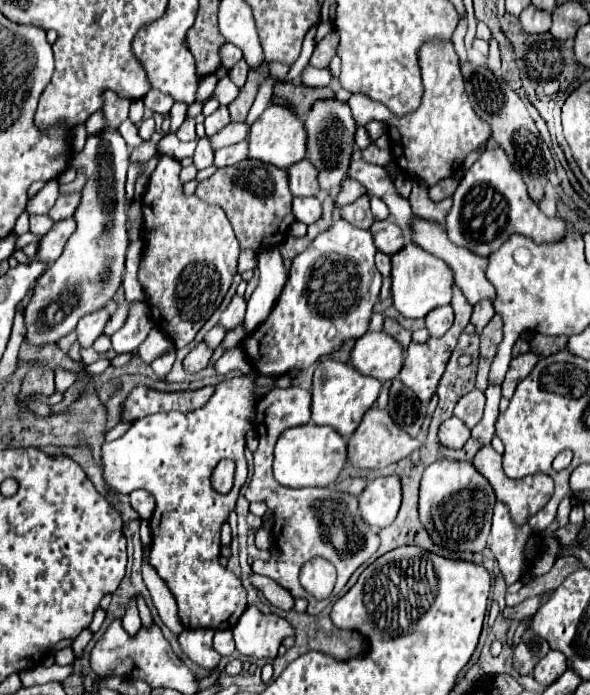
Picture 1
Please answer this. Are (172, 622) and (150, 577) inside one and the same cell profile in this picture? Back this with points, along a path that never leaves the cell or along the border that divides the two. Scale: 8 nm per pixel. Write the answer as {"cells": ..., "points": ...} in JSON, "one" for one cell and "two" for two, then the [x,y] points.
{"cells":"one","points":[[161,600]]}

